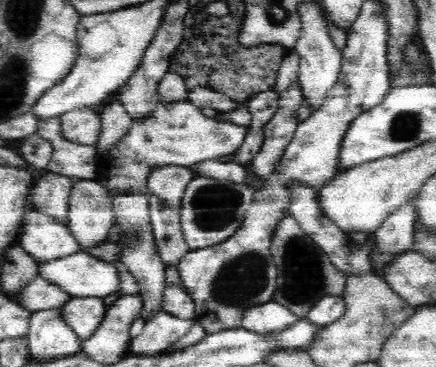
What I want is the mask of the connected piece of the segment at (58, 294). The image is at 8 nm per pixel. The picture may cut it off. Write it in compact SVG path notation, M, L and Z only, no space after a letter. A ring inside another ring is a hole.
M39 275L33 277L21 289L18 303L29 312L35 312L43 309L57 309L64 306L71 298L72 296L65 290Z

